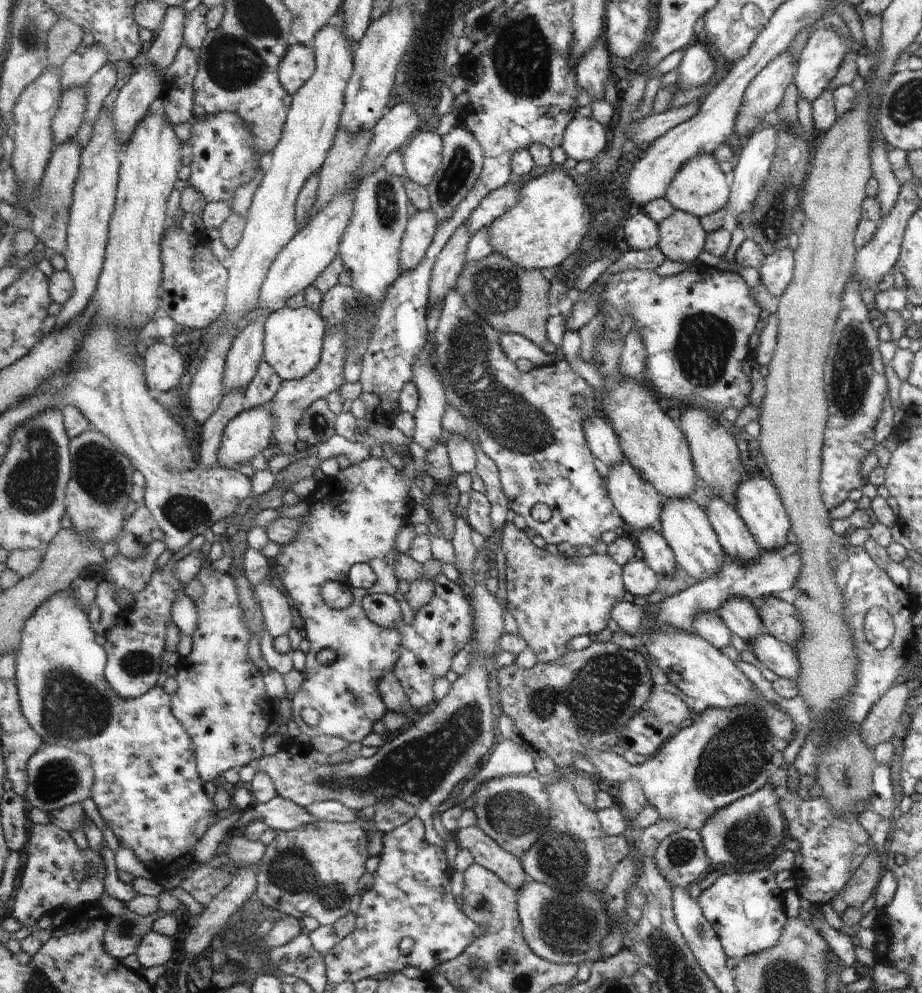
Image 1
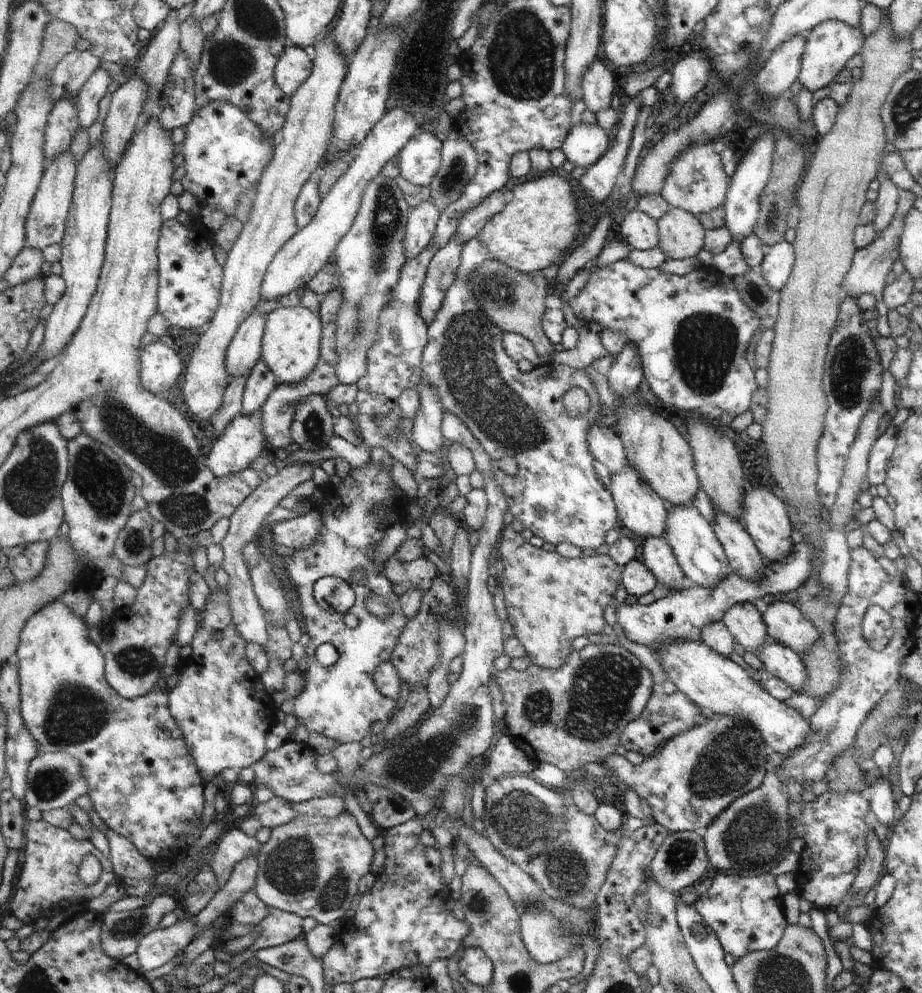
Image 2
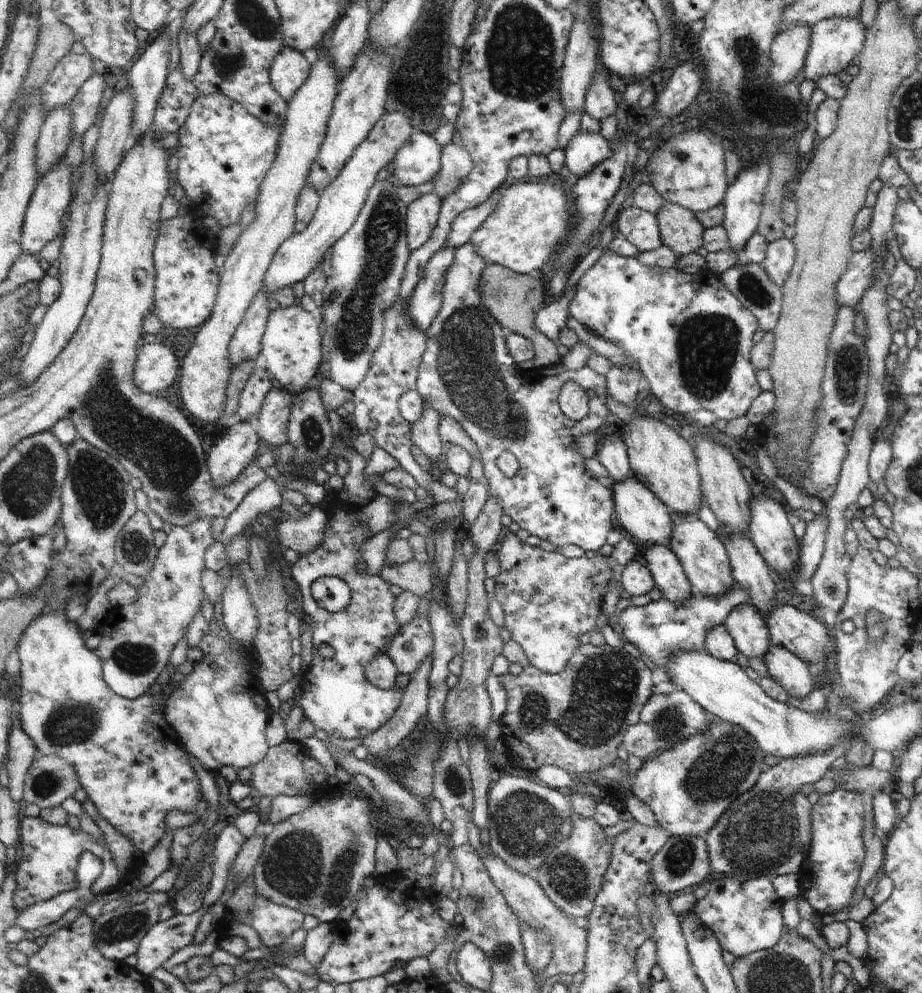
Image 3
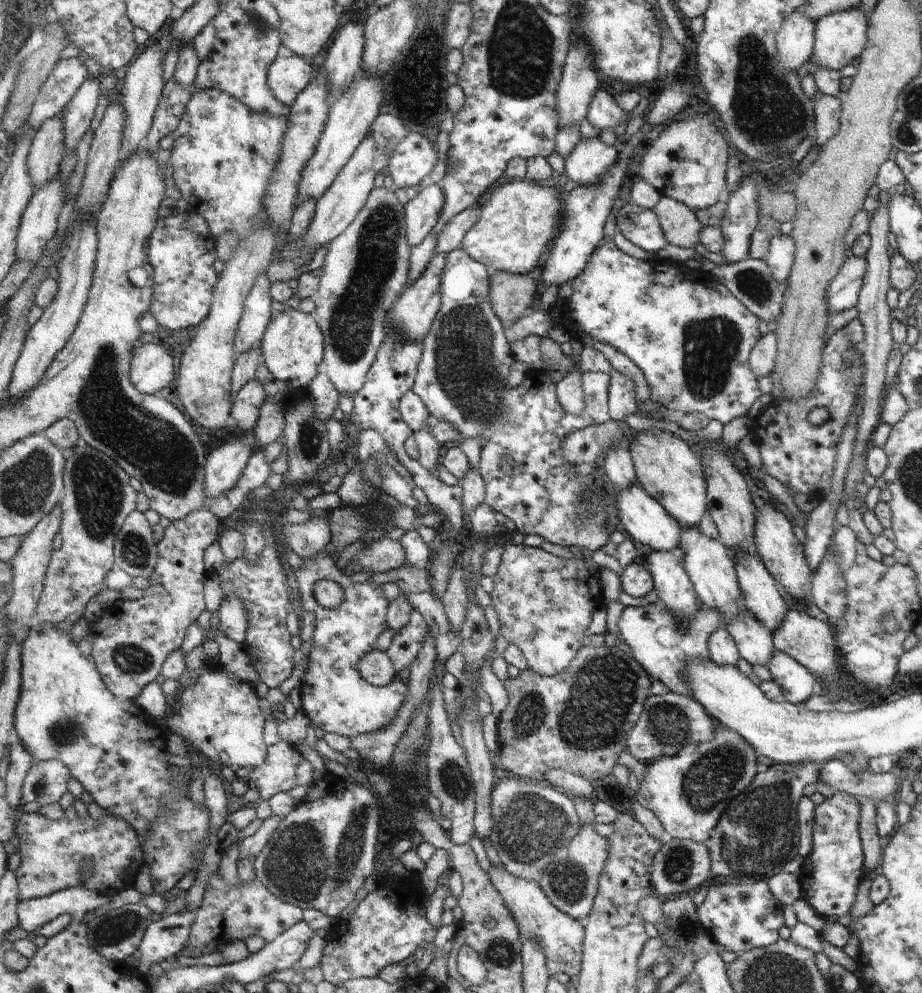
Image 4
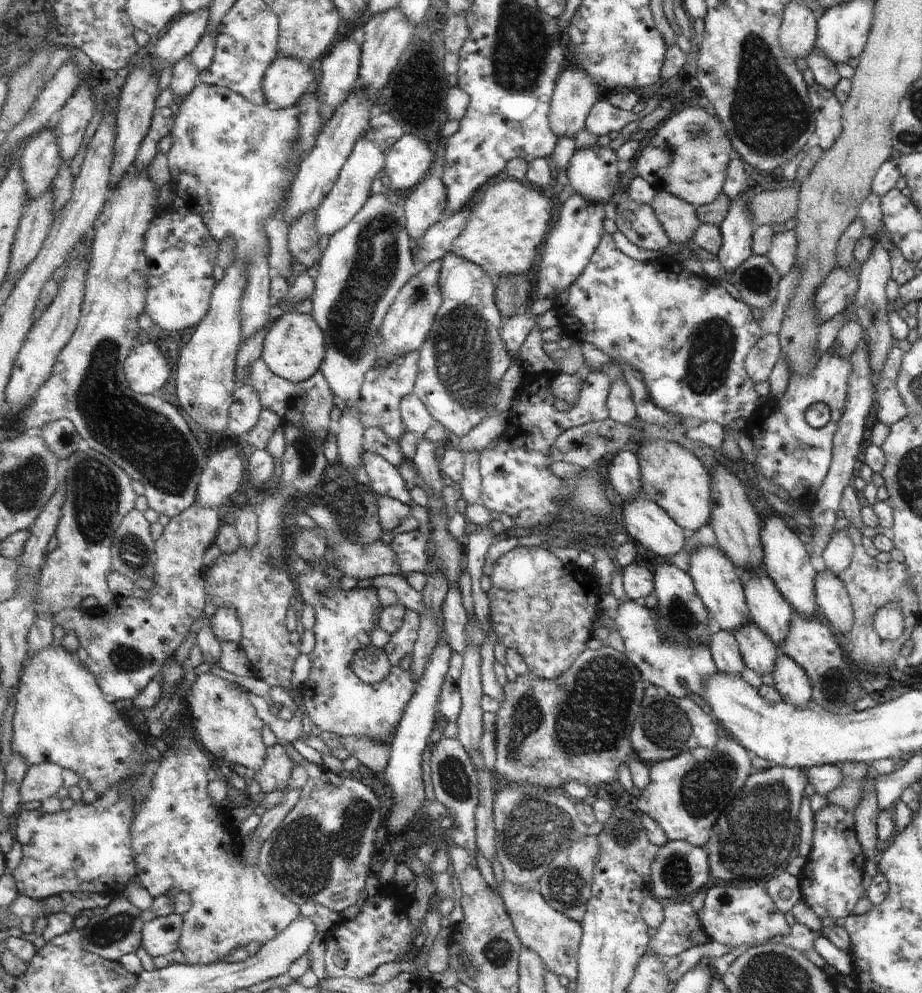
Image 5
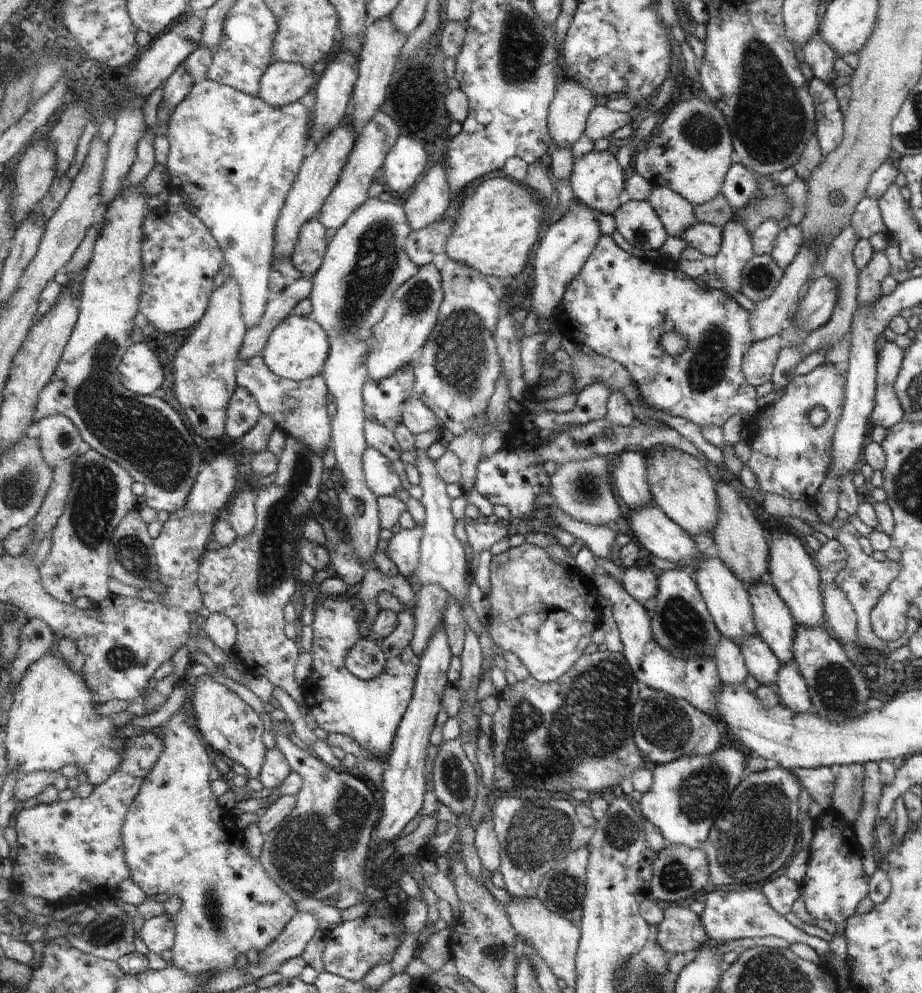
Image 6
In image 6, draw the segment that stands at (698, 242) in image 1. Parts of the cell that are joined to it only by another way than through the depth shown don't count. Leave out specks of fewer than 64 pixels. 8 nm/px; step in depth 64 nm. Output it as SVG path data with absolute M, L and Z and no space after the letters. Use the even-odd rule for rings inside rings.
M654 187L648 200L657 211L669 236L681 238L687 229L698 222L695 204L667 187Z

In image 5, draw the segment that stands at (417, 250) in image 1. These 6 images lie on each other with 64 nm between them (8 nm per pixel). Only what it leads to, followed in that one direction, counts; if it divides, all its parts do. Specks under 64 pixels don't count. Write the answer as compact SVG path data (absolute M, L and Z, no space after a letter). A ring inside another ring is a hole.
M428 175L411 190L402 203L411 240L422 239L432 226L444 220L447 203L448 192L442 178Z

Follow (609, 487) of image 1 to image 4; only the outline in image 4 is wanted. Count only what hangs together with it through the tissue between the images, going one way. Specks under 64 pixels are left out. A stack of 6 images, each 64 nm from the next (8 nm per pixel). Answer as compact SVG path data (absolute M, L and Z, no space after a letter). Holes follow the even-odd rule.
M641 485L615 491L617 514L625 530L634 540L647 544L655 551L677 552L682 526L655 497L652 497Z

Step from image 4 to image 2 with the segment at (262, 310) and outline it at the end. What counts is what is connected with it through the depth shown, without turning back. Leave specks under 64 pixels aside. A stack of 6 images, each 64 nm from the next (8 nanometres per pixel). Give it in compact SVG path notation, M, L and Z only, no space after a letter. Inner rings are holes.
M251 312L246 322L235 334L230 349L227 350L227 369L231 378L251 375L255 366L259 364L263 353L263 340L266 334L267 318L264 312Z

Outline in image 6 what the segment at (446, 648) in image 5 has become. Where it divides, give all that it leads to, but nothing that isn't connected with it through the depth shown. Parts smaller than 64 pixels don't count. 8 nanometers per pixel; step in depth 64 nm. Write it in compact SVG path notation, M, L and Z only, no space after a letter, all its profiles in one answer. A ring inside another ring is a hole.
M444 622L429 641L425 654L418 660L419 670L416 680L414 700L410 702L406 716L399 725L394 748L389 752L387 766L384 767L383 814L376 826L371 848L383 841L393 842L405 830L405 826L421 812L427 784L425 784L425 764L427 764L427 748L429 736L435 728L435 720L441 712L444 690L449 683L448 672L452 663L452 650L446 633Z

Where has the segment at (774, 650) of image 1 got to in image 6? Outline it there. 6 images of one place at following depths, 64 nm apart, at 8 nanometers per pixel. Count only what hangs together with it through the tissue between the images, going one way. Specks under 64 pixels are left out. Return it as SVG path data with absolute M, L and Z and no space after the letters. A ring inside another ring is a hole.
M791 661L779 666L774 683L777 686L778 697L784 702L783 705L793 713L809 711L811 701L808 699L808 688L797 665Z

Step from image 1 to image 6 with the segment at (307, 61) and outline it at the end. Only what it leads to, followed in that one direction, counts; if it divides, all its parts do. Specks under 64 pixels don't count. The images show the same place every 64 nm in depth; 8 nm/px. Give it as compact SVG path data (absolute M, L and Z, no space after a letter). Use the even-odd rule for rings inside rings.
M275 61L262 76L260 96L271 106L284 106L299 102L307 90L315 86L315 74L301 63Z

